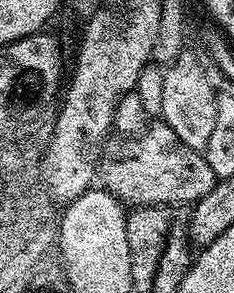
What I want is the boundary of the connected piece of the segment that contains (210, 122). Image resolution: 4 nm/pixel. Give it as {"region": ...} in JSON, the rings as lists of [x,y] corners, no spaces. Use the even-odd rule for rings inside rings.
{"region":[[[184,53],[164,70],[163,81],[162,122],[167,123],[169,129],[173,129],[173,133],[177,133],[177,137],[181,137],[185,145],[189,145],[189,149],[206,152],[209,136],[213,134],[213,125],[217,122],[217,90],[215,91],[214,85],[211,84],[206,69],[190,53]]]}

